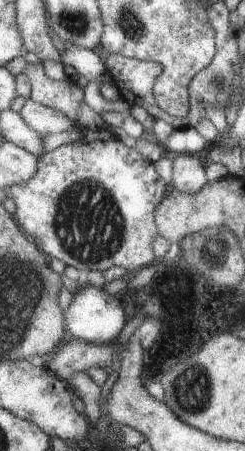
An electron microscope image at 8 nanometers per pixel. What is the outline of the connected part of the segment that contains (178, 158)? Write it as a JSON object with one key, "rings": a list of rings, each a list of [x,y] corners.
{"rings":[[[179,154],[174,156],[171,186],[181,193],[197,193],[208,179],[198,155]]]}

